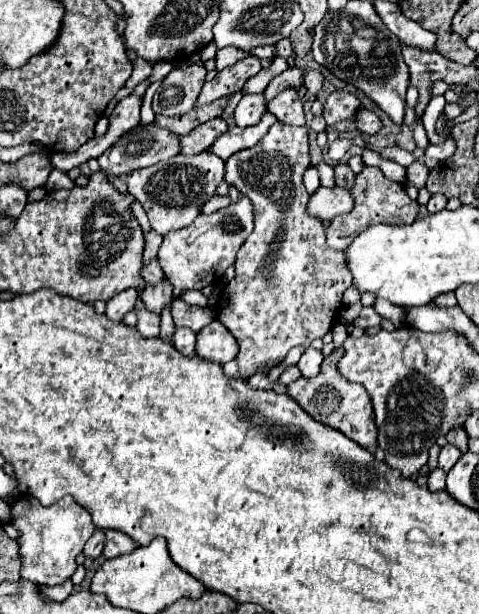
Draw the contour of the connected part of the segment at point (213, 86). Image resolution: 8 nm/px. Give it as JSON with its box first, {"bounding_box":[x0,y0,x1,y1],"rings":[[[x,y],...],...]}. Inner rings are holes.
{"bounding_box":[195,56,261,108],"rings":[[[247,56],[245,60],[237,62],[235,66],[229,66],[225,70],[221,70],[211,82],[205,82],[197,102],[195,102],[195,108],[203,106],[203,104],[211,104],[213,100],[217,98],[223,98],[223,96],[231,96],[239,90],[243,90],[245,82],[255,76],[257,72],[261,70],[261,64],[255,56]]]}

